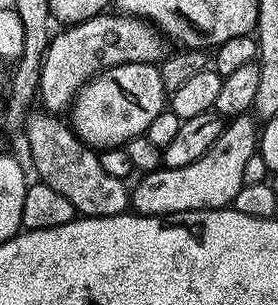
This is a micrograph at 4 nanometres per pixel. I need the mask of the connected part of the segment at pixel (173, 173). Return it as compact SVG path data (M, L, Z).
M248 113L235 116L229 122L232 124L229 127L227 124L221 130L218 141L214 141L214 145L210 145L210 149L206 149L198 161L181 167L161 166L141 174L140 184L131 188L131 210L137 215L177 215L187 211L218 211L227 208L234 201L238 189L244 187L246 164L250 157L258 153L261 128L258 123L256 127L255 122L257 120Z

